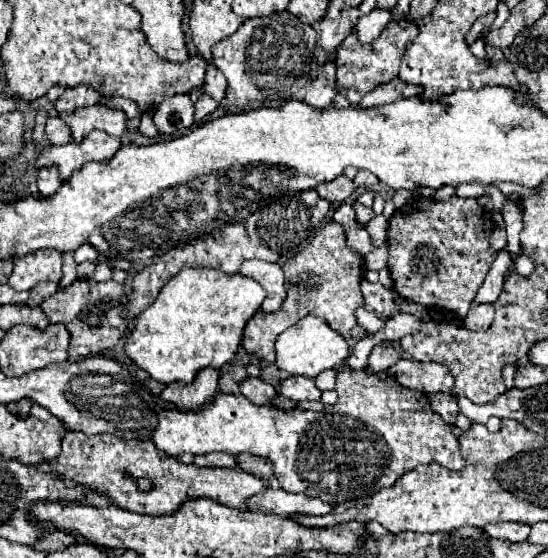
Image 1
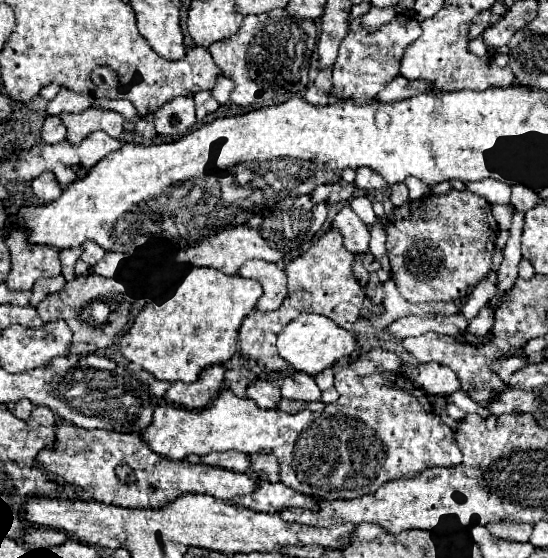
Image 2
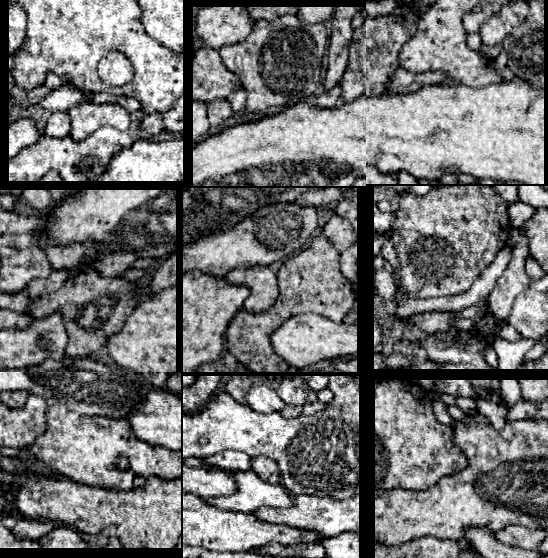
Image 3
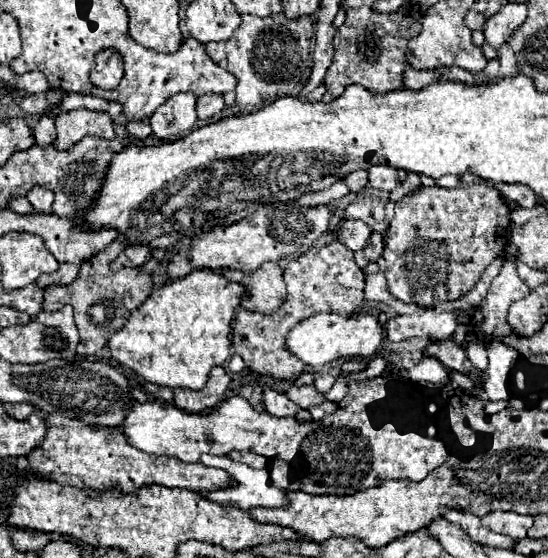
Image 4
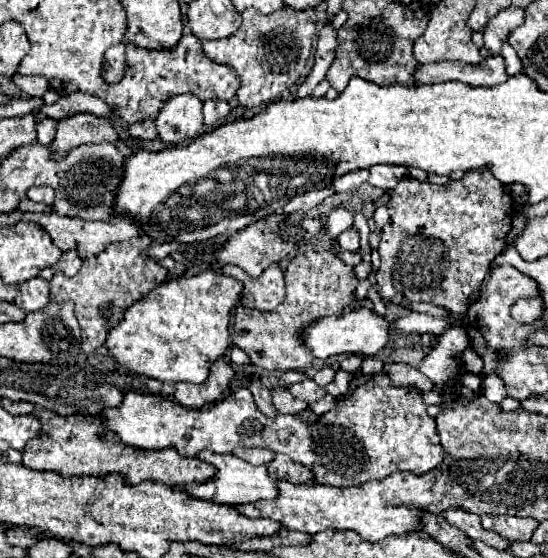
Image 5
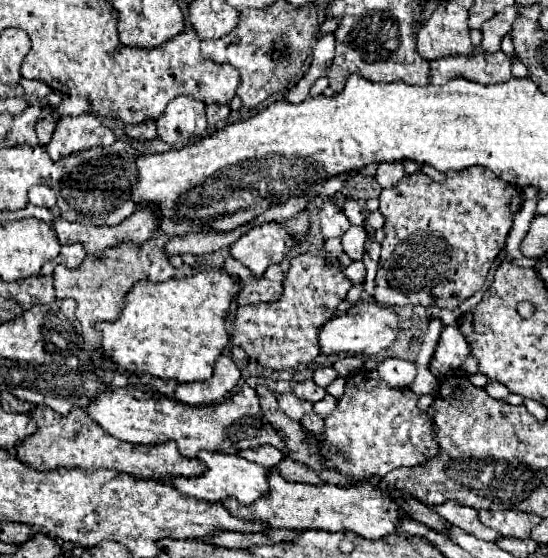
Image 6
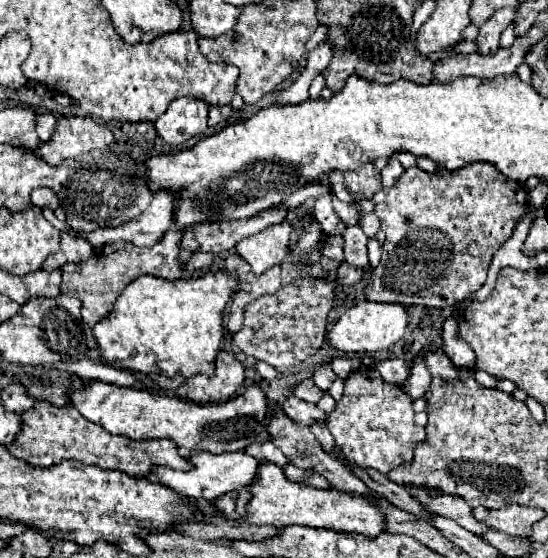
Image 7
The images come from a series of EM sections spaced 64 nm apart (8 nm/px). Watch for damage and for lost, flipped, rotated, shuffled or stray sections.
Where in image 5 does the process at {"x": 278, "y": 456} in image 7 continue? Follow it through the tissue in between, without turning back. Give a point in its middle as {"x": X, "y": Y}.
{"x": 255, "y": 457}

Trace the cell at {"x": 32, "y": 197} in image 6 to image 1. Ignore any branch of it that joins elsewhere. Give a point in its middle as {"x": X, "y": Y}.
{"x": 48, "y": 181}

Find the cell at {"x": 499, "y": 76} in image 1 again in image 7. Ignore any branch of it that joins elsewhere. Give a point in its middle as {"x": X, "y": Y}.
{"x": 452, "y": 13}

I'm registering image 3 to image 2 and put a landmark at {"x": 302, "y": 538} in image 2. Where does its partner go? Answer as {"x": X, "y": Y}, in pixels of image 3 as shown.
{"x": 295, "y": 541}

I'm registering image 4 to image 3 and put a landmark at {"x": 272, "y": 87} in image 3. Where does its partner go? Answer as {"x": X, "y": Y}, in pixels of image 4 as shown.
{"x": 260, "y": 82}

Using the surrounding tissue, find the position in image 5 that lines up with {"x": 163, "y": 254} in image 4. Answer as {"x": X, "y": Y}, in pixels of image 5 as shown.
{"x": 169, "y": 256}

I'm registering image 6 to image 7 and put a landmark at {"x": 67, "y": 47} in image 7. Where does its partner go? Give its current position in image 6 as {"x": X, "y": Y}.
{"x": 67, "y": 47}

